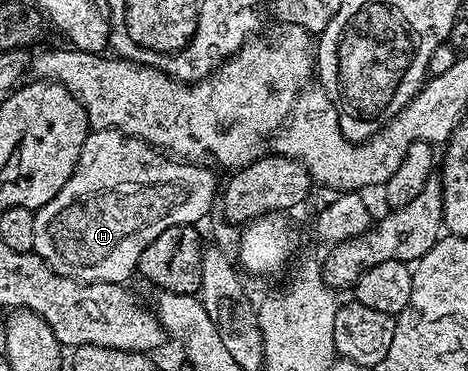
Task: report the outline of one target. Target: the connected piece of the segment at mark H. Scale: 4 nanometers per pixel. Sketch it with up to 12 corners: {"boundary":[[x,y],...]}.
{"boundary":[[116,129],[90,132],[34,212],[33,252],[112,285],[216,175]]}

